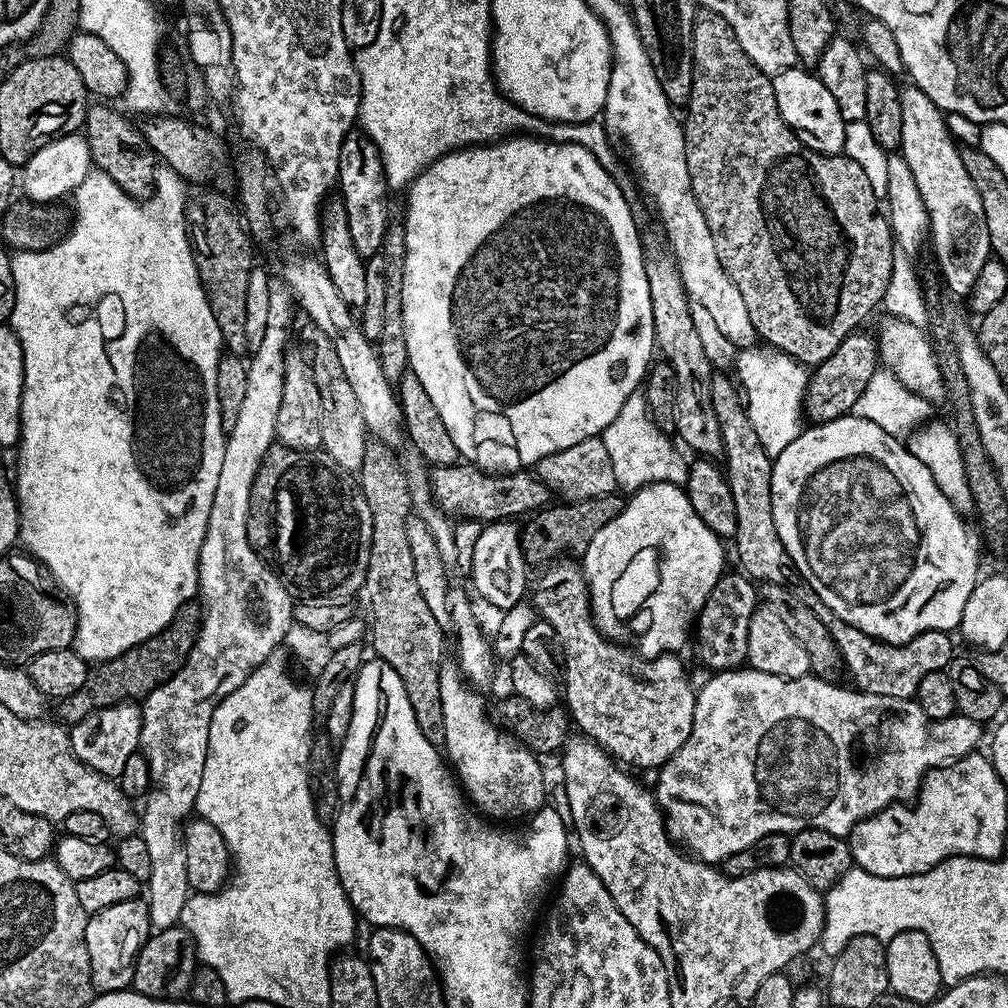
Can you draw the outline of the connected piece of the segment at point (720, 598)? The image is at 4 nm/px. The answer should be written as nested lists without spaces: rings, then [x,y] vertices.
[[[725,571],[714,590],[710,590],[710,598],[706,598],[699,616],[694,620],[696,656],[706,667],[712,668],[708,670],[739,668],[748,654],[750,618],[758,607],[758,588],[747,575],[736,572]]]

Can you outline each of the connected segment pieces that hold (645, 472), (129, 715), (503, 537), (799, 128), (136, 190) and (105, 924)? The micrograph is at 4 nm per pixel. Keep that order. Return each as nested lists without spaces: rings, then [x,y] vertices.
[[[633,394],[622,410],[602,430],[602,439],[614,466],[616,487],[631,494],[653,484],[683,485],[688,479],[688,464],[680,452],[668,441],[669,433],[660,428],[648,415],[648,402],[643,395]]]
[[[131,699],[97,708],[95,712],[86,712],[77,724],[71,725],[72,753],[86,766],[98,774],[109,778],[119,778],[122,766],[126,766],[130,754],[137,752],[140,746],[142,730],[141,705]]]
[[[497,520],[484,527],[482,538],[478,538],[478,546],[474,546],[470,571],[477,594],[482,599],[489,600],[497,610],[505,610],[517,601],[523,601],[530,565],[524,559],[521,525],[512,520]]]
[[[797,66],[773,76],[772,85],[774,98],[778,98],[778,110],[782,118],[790,125],[792,131],[799,135],[802,143],[826,156],[839,156],[843,153],[846,121],[842,118],[842,114],[838,114],[838,106],[819,76]]]
[[[92,102],[88,105],[88,113],[84,115],[83,136],[88,140],[89,152],[92,155],[93,165],[99,171],[106,173],[110,178],[114,178],[116,185],[126,194],[137,198],[151,197],[154,191],[154,177],[158,171],[158,158],[149,148],[144,133],[139,127],[136,128],[122,116],[118,109],[111,108],[108,102]]]
[[[137,898],[126,902],[118,902],[115,906],[106,906],[106,910],[98,910],[89,915],[84,937],[86,938],[86,950],[90,954],[92,987],[97,993],[123,992],[131,985],[134,978],[136,959],[149,935],[150,925],[148,923],[147,899]]]

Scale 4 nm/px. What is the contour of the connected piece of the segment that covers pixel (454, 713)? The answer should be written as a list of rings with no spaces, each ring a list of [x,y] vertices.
[[[455,663],[440,665],[440,689],[442,690],[442,718],[444,726],[443,751],[454,769],[454,775],[467,799],[485,817],[525,816],[545,807],[544,772],[535,755],[507,731],[495,728],[488,721],[488,708],[477,689],[466,685],[465,677]]]

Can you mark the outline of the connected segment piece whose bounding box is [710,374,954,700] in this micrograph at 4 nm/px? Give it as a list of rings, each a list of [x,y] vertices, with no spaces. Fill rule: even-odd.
[[[713,375],[710,387],[714,414],[718,418],[724,443],[722,467],[728,477],[730,494],[734,494],[734,510],[738,518],[734,543],[736,556],[740,559],[739,567],[753,581],[786,586],[795,596],[802,598],[802,602],[806,602],[806,606],[810,606],[810,610],[814,610],[818,618],[822,618],[838,646],[843,667],[852,675],[851,683],[859,691],[886,698],[913,699],[918,690],[918,682],[922,682],[926,674],[945,671],[948,663],[953,660],[953,637],[946,632],[923,632],[905,644],[887,644],[842,622],[838,614],[834,614],[824,605],[822,598],[818,598],[816,591],[794,566],[794,558],[790,558],[786,546],[782,546],[782,538],[778,538],[772,513],[773,457],[769,456],[762,442],[758,442],[758,434],[754,434],[754,426],[750,426],[748,410],[742,403],[741,393],[733,377],[728,376]]]

